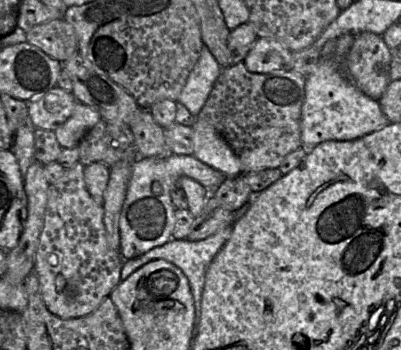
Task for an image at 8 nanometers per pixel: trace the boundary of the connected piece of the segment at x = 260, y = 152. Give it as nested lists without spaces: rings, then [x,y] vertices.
[[[243,62],[230,65],[222,68],[207,101],[196,117],[213,126],[233,149],[240,160],[242,175],[279,168],[289,153],[302,147],[300,121],[306,77],[293,70],[274,71],[268,74],[252,73]]]

